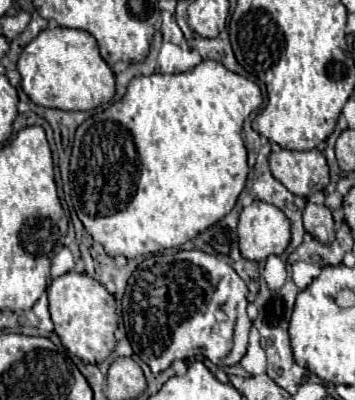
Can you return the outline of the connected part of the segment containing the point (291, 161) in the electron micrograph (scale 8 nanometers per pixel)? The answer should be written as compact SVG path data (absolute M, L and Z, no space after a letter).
M318 149L288 151L270 155L272 175L294 195L312 197L328 185L328 163Z

